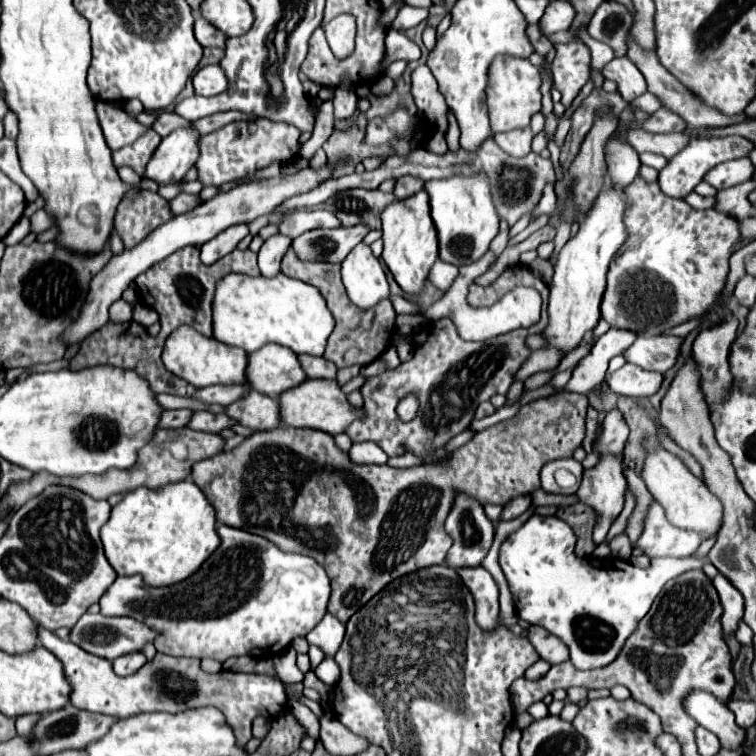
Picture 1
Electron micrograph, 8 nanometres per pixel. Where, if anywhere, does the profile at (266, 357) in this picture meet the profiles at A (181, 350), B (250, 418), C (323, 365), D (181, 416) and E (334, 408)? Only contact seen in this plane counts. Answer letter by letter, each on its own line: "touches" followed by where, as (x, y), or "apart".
A: touches (247, 371)
B: touches (263, 394)
C: touches (302, 367)
D: apart
E: touches (293, 388)

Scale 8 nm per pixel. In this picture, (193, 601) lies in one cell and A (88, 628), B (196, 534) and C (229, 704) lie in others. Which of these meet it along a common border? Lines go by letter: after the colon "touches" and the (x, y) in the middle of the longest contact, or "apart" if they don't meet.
A: touches (134, 618)
B: touches (187, 576)
C: touches (178, 656)

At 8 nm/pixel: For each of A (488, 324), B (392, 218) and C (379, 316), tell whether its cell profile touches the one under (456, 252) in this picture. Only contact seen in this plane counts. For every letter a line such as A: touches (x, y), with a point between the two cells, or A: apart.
A: touches (475, 260)
B: touches (433, 222)
C: apart

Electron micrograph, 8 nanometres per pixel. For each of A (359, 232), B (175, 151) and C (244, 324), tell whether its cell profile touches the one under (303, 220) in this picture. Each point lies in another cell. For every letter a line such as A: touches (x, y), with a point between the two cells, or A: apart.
A: touches (316, 228)
B: apart
C: apart

